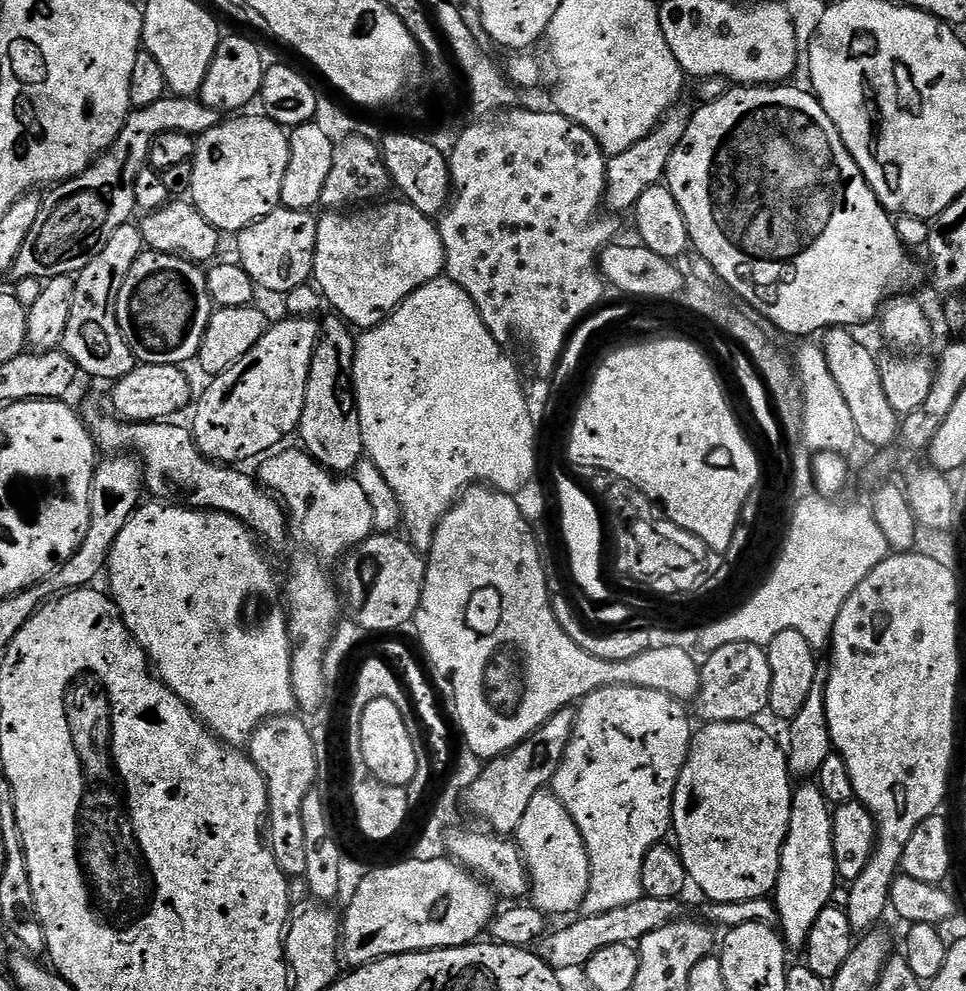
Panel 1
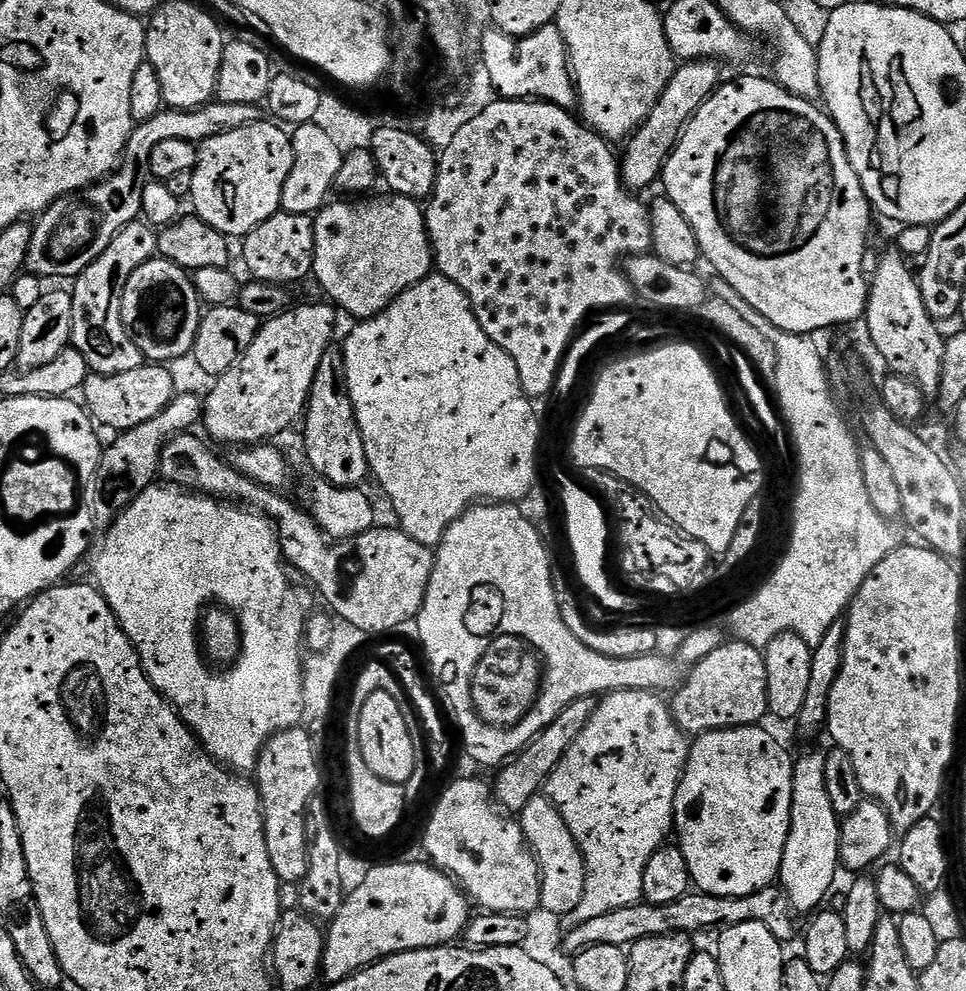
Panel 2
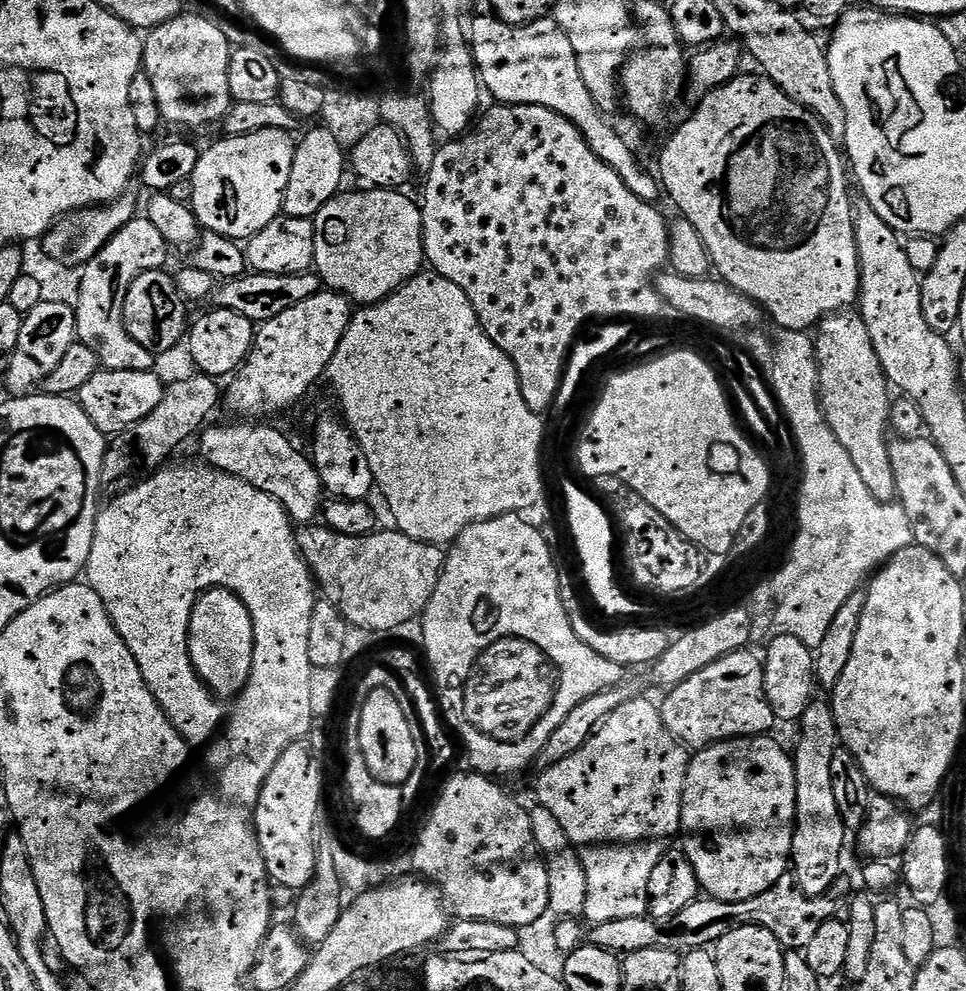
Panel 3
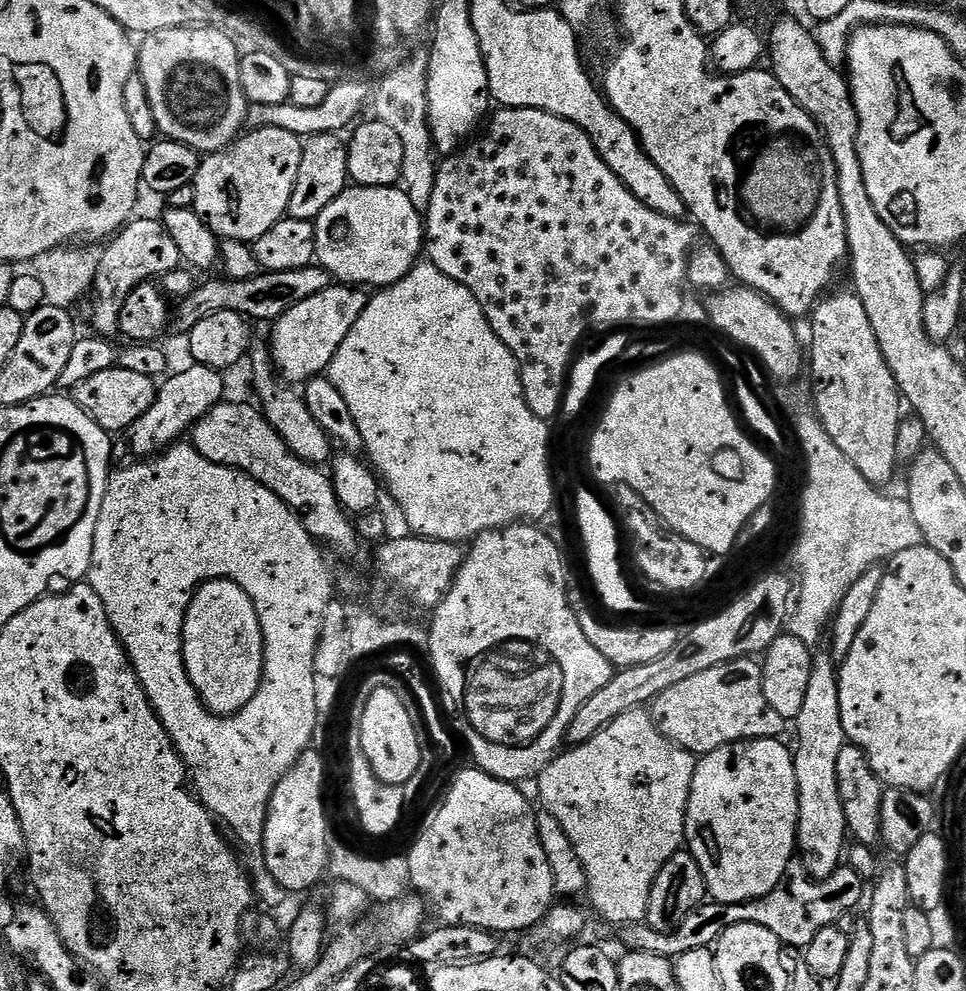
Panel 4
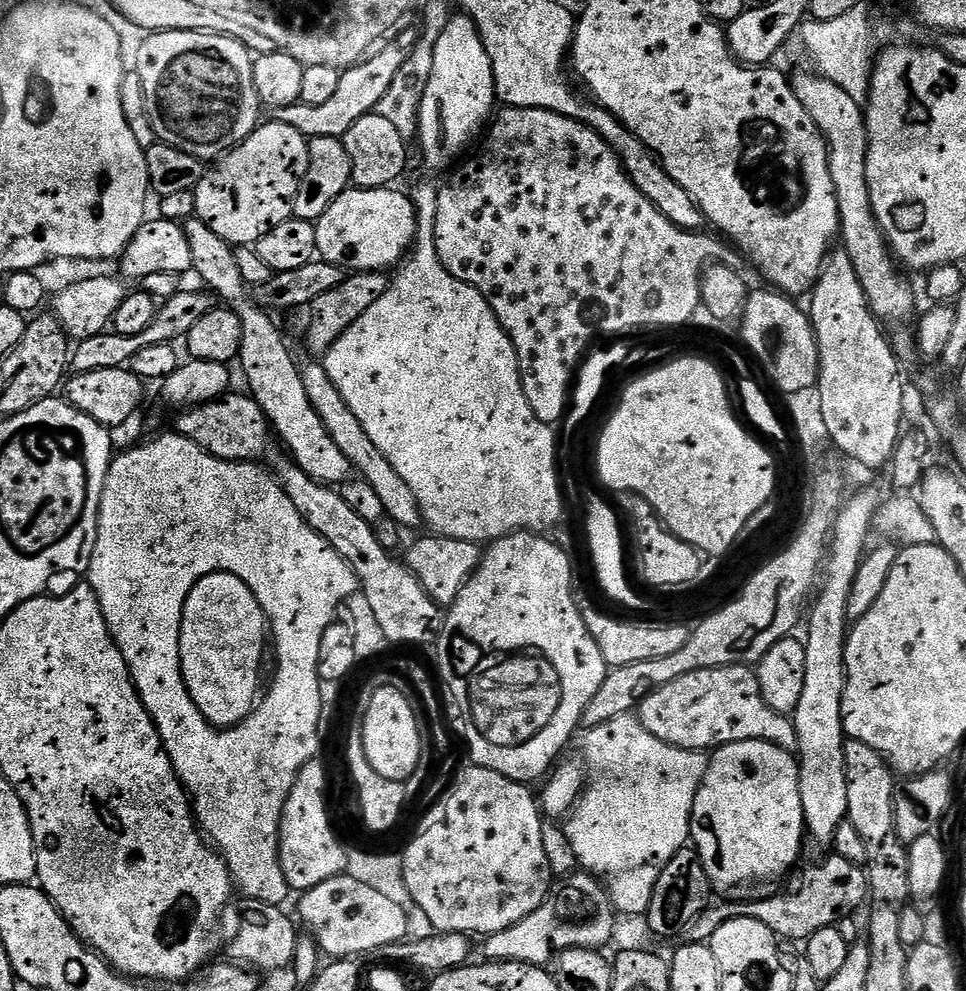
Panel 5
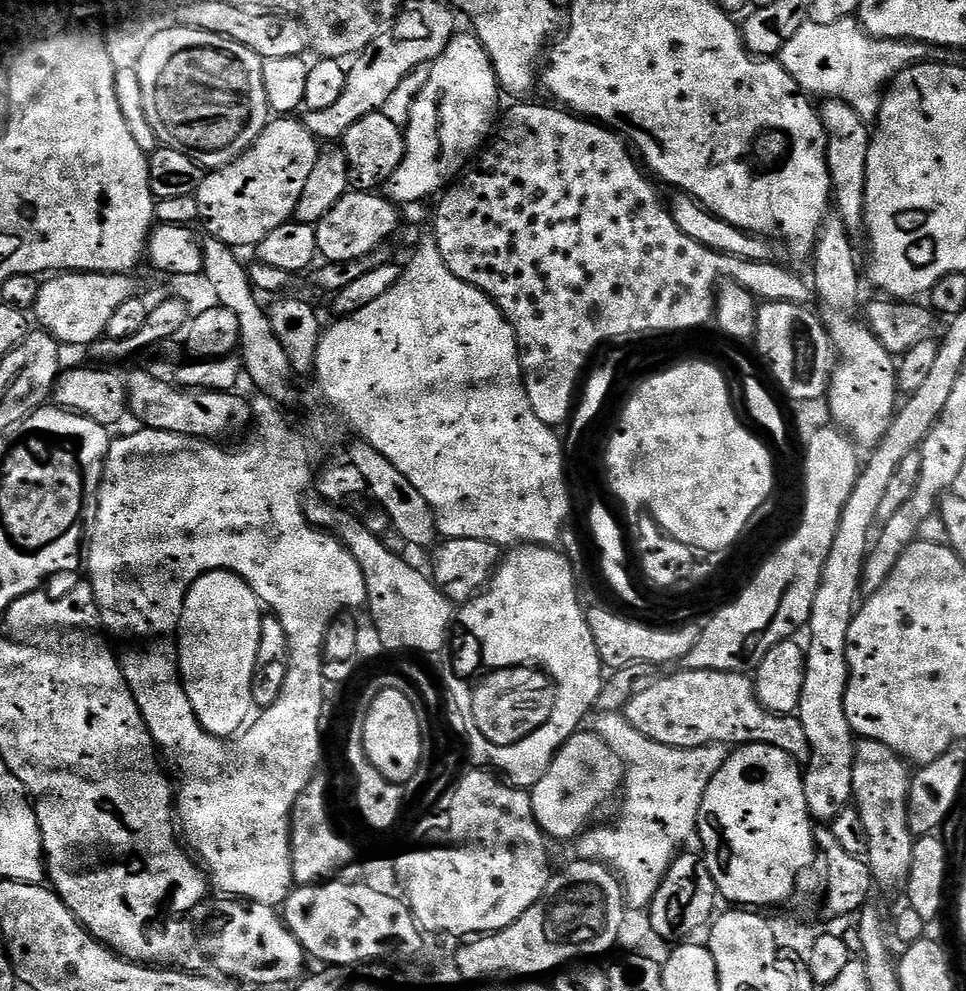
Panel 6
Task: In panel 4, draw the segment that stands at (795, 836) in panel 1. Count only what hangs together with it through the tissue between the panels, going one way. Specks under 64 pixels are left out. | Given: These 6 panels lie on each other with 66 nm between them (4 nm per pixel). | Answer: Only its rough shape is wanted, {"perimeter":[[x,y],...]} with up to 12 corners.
{"perimeter":[[812,657],[794,721],[803,871],[825,880],[849,835],[837,661]]}

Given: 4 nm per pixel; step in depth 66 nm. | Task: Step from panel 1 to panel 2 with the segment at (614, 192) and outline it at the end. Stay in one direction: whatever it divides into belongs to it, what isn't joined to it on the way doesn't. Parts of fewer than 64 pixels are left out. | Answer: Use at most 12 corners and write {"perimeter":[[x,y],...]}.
{"perimeter":[[721,65],[677,67],[623,145],[629,189],[663,177],[688,121],[720,87]]}

